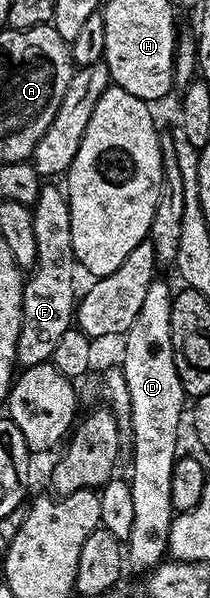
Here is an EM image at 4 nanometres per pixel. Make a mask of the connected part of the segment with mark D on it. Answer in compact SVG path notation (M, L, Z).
M163 278L153 279L150 289L146 289L146 298L142 300L142 309L138 309L138 317L134 317L134 325L130 325L128 334L123 336L124 363L122 370L126 377L126 389L130 389L130 405L132 406L132 496L134 497L134 529L130 529L130 537L126 541L126 559L136 567L151 569L157 567L168 555L168 538L170 525L174 518L170 501L170 477L178 458L176 442L180 439L180 418L185 418L186 396L182 389L180 370L176 367L176 347L172 343L170 329L170 309L172 308L173 288L168 288Z

